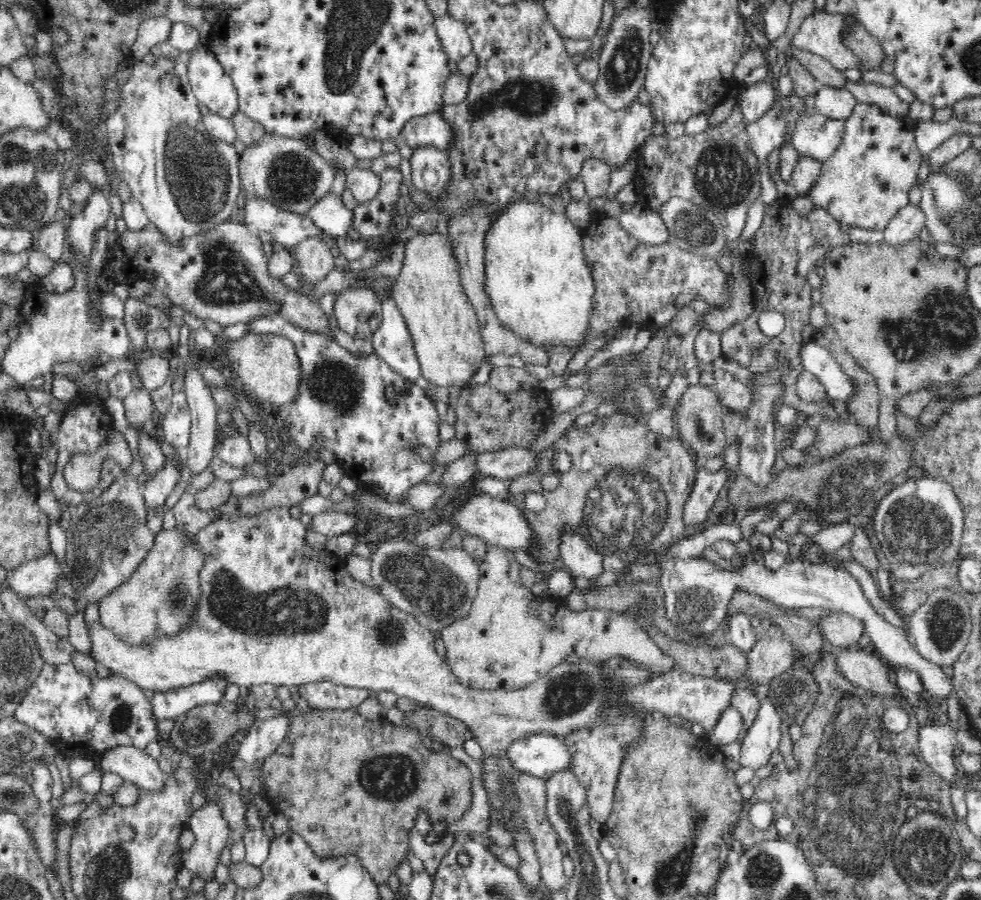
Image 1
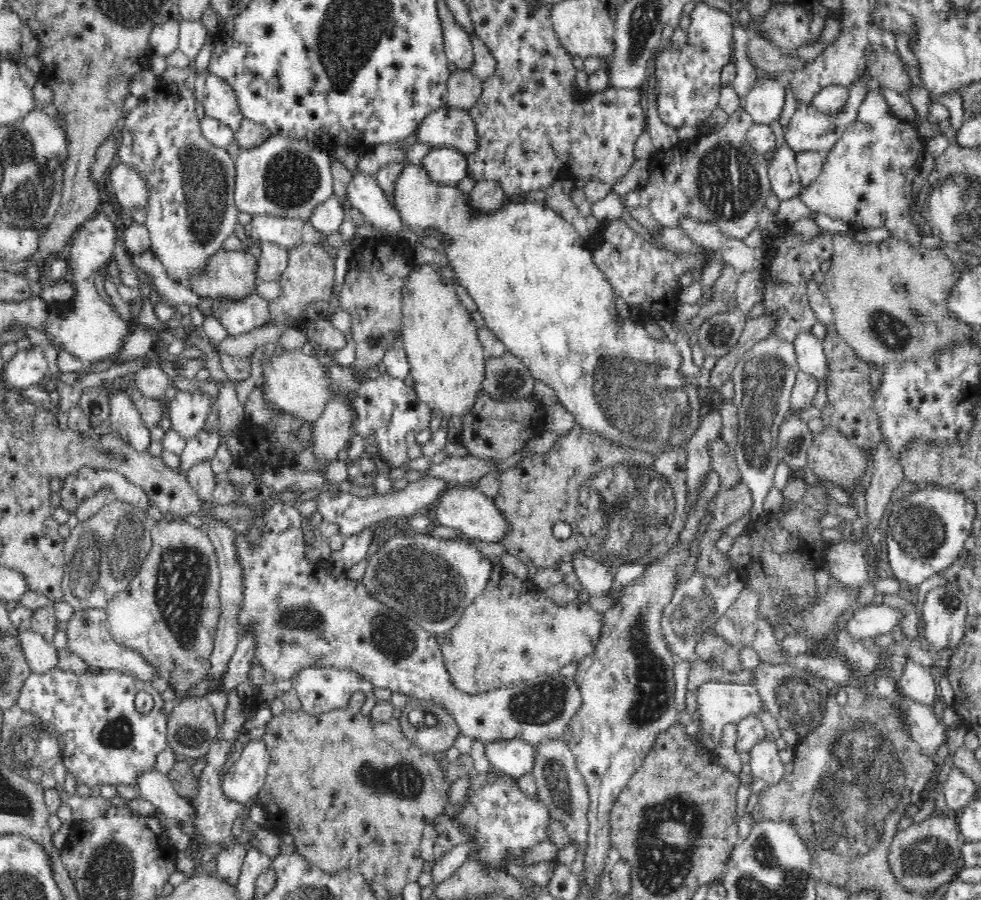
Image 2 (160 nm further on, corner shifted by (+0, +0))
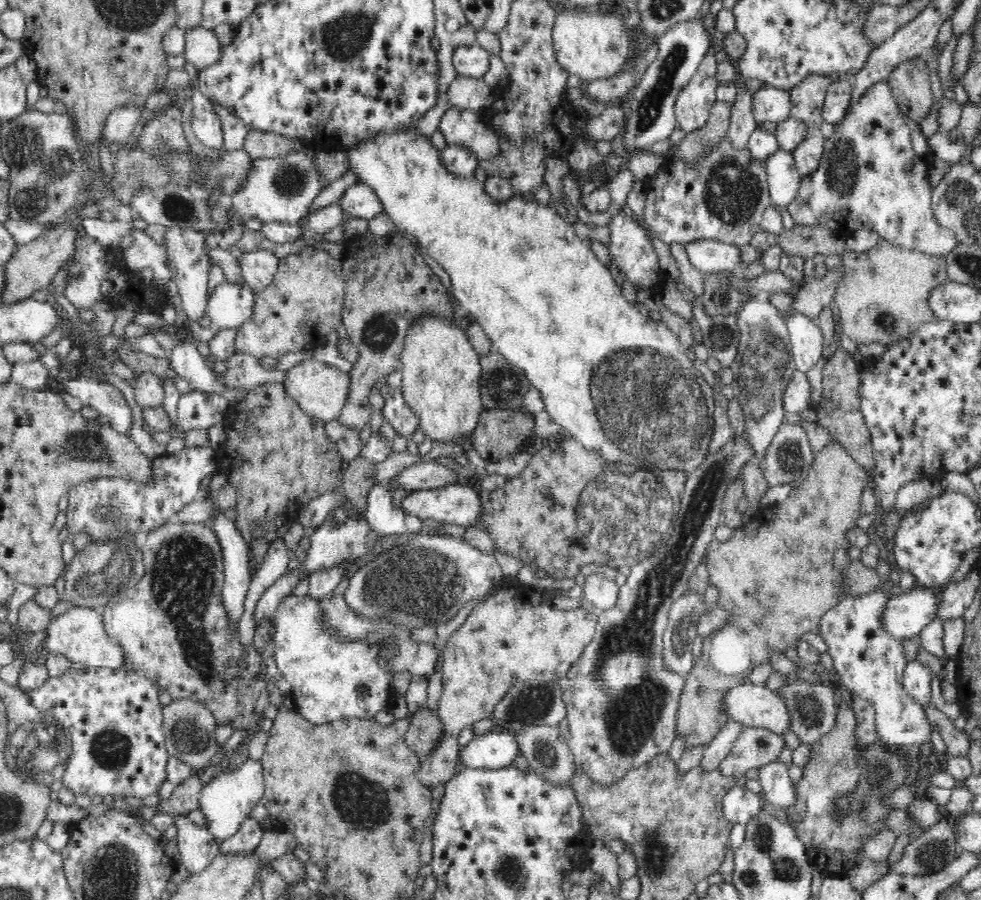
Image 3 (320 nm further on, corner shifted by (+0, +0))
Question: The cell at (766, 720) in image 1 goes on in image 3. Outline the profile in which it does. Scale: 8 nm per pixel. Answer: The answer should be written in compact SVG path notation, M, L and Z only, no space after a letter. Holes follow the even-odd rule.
M774 759L759 766L758 778L765 792L766 800L774 808L783 809L794 802L796 792L792 791L792 780L788 775L788 767L780 759Z

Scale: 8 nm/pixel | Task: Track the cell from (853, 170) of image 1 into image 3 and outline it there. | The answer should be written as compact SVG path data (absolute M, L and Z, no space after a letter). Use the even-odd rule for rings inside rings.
M882 80L870 86L851 114L827 134L818 170L802 178L796 198L786 208L796 225L825 226L843 239L854 231L870 229L877 232L879 240L907 249L918 249L929 255L947 256L961 246L955 235L940 226L932 214L932 187L927 176L933 160L920 125L902 115L887 82Z

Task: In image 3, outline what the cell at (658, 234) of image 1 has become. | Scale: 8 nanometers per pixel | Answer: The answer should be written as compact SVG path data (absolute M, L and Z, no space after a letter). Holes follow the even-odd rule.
M698 239L685 242L683 246L690 264L705 275L723 270L735 273L743 270L739 266L739 250L736 245Z

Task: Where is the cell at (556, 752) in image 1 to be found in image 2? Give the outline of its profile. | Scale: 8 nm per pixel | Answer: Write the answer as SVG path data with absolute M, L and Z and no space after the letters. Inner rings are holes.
M522 739L496 740L484 746L491 766L506 771L514 779L533 774L538 758L538 747Z

